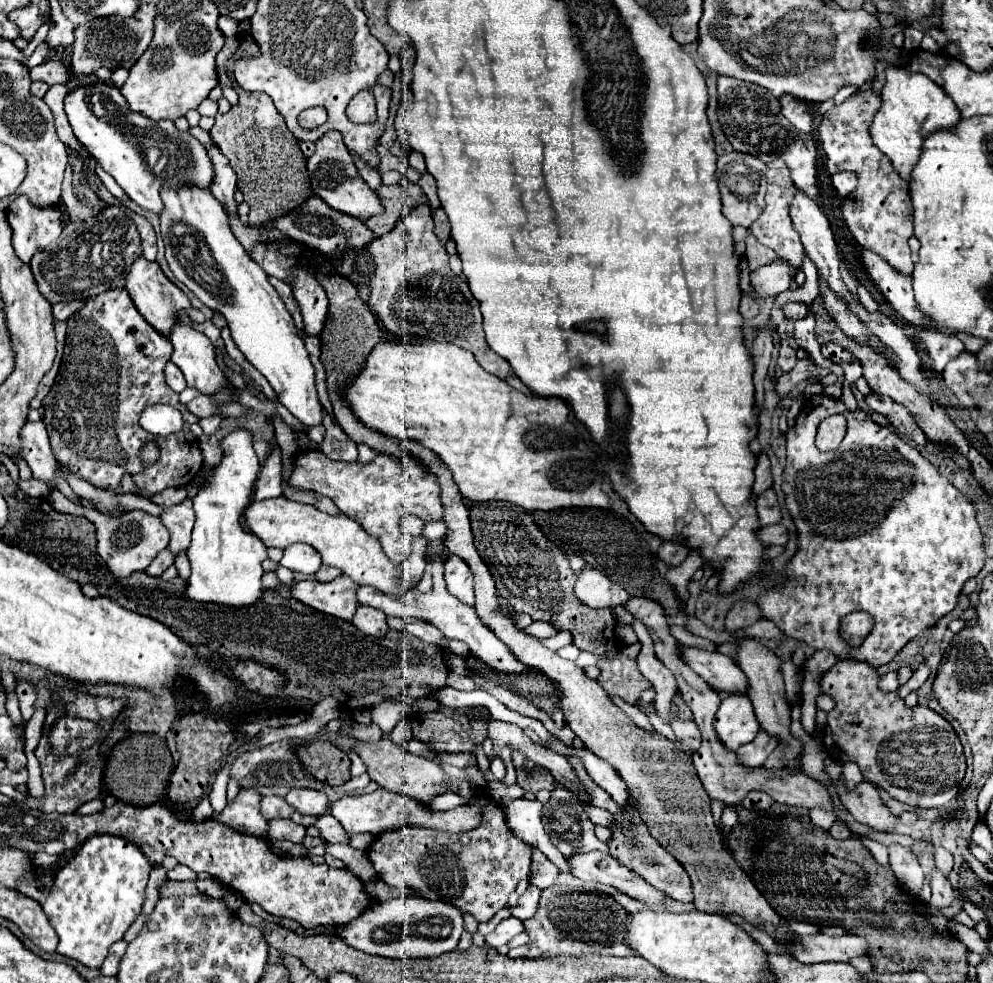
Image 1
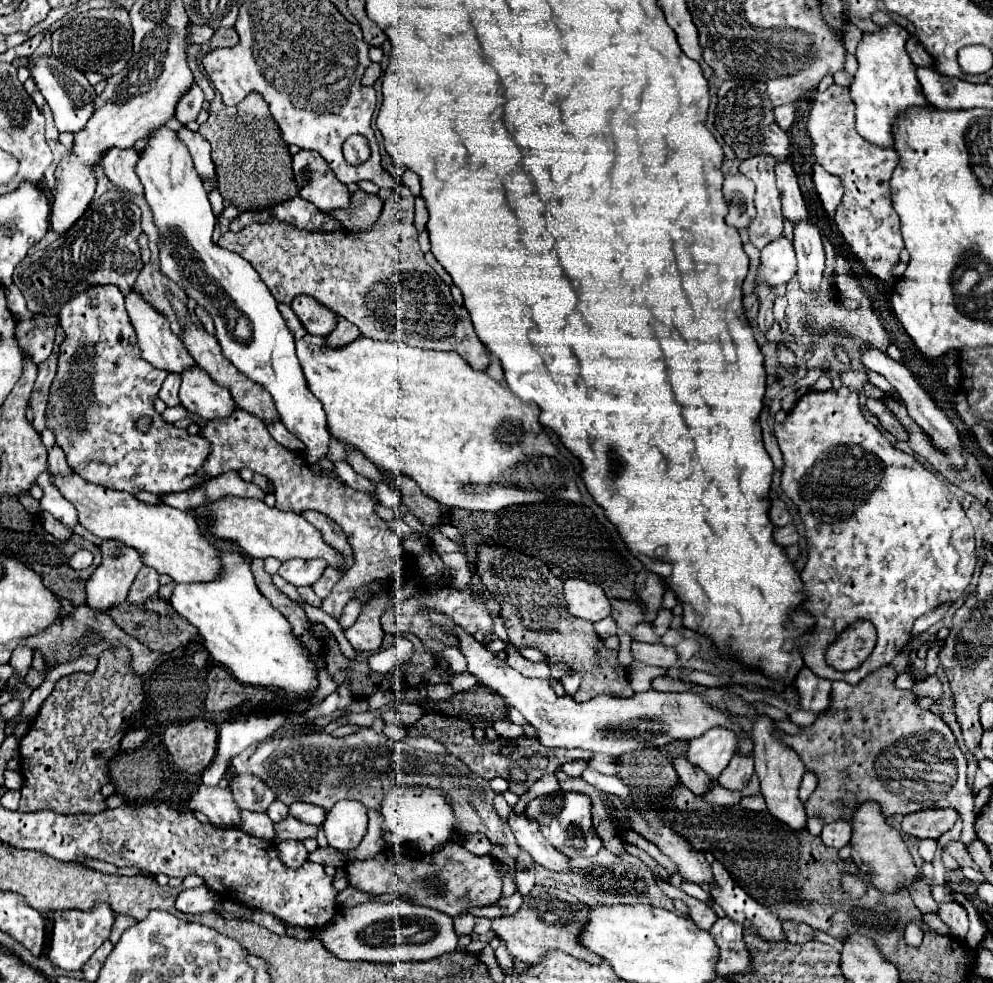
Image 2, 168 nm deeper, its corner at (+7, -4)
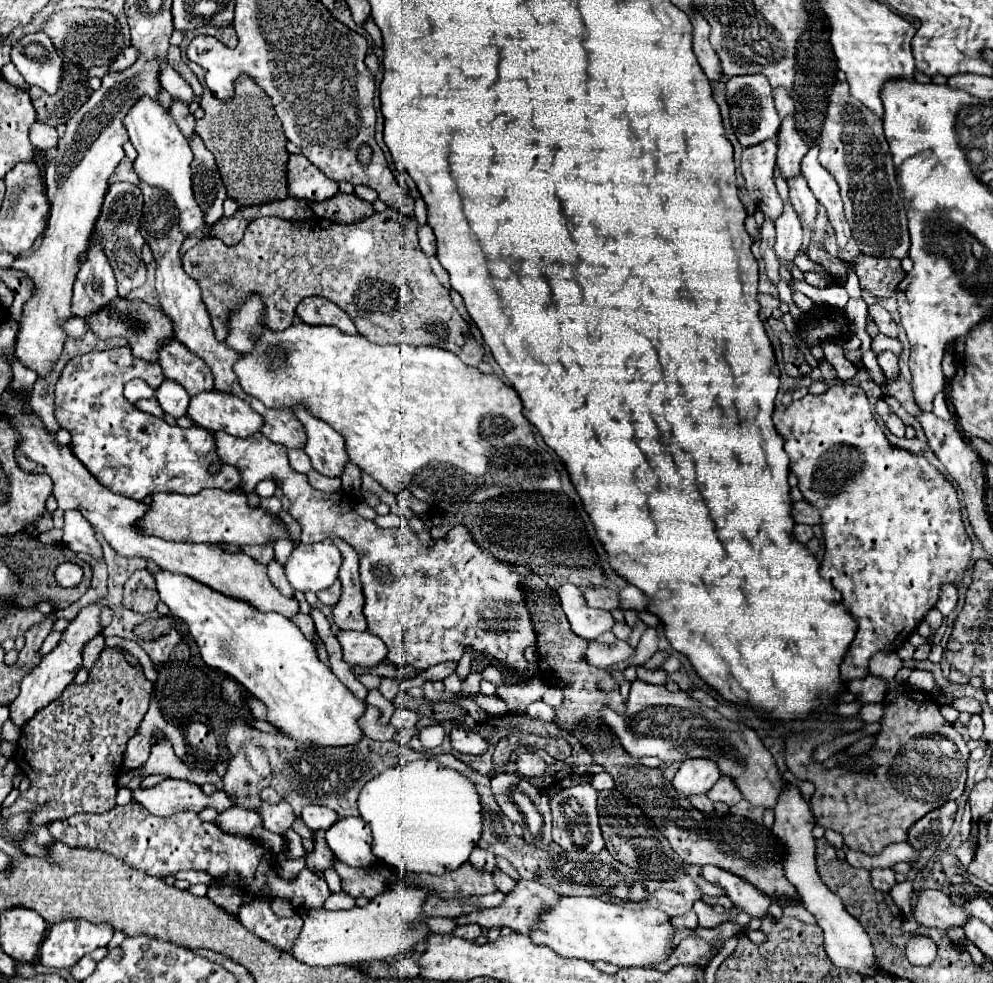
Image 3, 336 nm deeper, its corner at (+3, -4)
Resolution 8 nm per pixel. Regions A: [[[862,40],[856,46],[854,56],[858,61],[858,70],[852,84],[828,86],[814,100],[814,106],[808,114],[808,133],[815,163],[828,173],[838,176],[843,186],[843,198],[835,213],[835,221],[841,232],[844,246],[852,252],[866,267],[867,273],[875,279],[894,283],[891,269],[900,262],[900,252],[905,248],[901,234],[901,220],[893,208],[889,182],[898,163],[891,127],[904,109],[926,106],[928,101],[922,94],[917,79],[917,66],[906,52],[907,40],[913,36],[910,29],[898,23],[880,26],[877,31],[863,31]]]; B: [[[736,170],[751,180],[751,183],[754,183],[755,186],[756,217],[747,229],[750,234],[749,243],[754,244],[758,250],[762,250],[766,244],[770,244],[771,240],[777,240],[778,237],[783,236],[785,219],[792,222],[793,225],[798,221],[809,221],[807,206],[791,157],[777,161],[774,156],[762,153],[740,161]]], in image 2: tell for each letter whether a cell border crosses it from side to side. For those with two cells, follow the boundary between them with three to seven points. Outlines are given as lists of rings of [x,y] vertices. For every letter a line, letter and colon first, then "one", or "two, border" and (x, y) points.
A: two, border (848, 86), (849, 100), (854, 107), (856, 130), (868, 141), (892, 149)
B: two, border (777, 161), (774, 165), (774, 178), (784, 219)

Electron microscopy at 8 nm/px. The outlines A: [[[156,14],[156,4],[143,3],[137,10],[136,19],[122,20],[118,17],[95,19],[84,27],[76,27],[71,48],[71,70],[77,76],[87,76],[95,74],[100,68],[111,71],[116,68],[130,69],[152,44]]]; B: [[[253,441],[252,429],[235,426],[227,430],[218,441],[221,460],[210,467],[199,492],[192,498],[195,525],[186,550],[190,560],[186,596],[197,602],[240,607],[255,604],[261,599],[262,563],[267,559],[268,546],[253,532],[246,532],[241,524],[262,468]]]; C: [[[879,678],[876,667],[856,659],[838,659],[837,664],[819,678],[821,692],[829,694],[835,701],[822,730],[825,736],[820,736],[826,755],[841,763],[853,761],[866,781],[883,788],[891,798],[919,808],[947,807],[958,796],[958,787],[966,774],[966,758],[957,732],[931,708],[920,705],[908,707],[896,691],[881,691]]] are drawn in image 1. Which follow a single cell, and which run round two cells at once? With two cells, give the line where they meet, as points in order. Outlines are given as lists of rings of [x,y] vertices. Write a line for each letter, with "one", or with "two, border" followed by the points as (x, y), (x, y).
A: one
B: one
C: one

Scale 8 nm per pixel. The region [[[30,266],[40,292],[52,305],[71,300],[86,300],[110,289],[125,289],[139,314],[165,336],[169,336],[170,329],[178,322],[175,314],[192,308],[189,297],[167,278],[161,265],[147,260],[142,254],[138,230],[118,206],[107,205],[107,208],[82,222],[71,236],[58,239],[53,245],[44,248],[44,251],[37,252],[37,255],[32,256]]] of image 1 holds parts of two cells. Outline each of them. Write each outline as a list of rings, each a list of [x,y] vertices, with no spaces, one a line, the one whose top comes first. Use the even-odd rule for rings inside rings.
[[[107,205],[81,223],[71,236],[37,252],[30,261],[40,292],[52,305],[71,300],[86,300],[110,289],[124,289],[125,277],[135,257],[142,253],[136,226],[118,206]]]
[[[142,253],[135,257],[133,264],[125,277],[125,291],[129,294],[134,307],[137,308],[139,314],[153,326],[157,331],[165,336],[169,336],[170,329],[178,322],[175,314],[180,310],[187,311],[192,308],[189,297],[183,293],[181,288],[173,284],[165,272],[161,269],[161,265],[156,261],[149,261]]]

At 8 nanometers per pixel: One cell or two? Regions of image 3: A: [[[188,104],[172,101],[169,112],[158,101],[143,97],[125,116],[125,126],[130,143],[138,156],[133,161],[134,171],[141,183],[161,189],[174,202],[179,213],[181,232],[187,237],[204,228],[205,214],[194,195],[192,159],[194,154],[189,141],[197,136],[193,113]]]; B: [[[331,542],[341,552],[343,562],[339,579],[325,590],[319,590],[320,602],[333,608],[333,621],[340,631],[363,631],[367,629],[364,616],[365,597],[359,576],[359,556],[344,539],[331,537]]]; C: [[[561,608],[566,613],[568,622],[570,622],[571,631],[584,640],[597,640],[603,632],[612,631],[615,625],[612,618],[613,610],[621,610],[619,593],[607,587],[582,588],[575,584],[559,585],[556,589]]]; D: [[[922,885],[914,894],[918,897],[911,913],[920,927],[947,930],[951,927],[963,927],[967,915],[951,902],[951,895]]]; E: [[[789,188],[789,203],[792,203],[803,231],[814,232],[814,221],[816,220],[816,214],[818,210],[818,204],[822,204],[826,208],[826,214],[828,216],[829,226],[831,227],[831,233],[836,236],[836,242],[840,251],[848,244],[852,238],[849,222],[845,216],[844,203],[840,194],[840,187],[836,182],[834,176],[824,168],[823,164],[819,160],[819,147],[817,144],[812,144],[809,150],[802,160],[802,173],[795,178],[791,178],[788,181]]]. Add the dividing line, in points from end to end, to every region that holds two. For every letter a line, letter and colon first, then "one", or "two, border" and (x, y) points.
A: two, border (169, 112), (181, 133), (189, 140)
B: two, border (339, 578), (341, 583), (339, 600), (332, 606)
C: two, border (581, 589), (583, 597), (591, 606), (606, 609), (610, 613)
D: one
E: two, border (802, 173), (809, 190), (818, 203)

